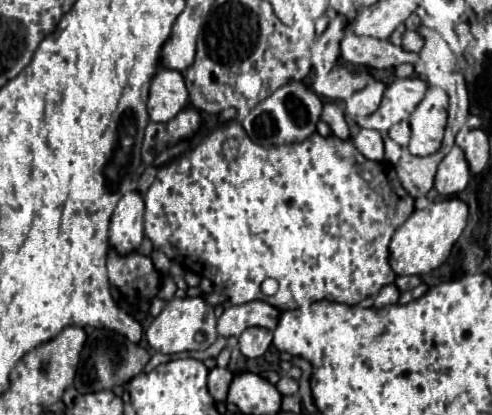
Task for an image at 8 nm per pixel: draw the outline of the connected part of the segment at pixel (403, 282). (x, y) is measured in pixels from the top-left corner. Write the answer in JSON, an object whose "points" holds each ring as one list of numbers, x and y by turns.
{"points":[[399,276,397,282,395,282,399,292,409,292,409,290,413,290,419,284,421,284,421,280,417,276]]}

